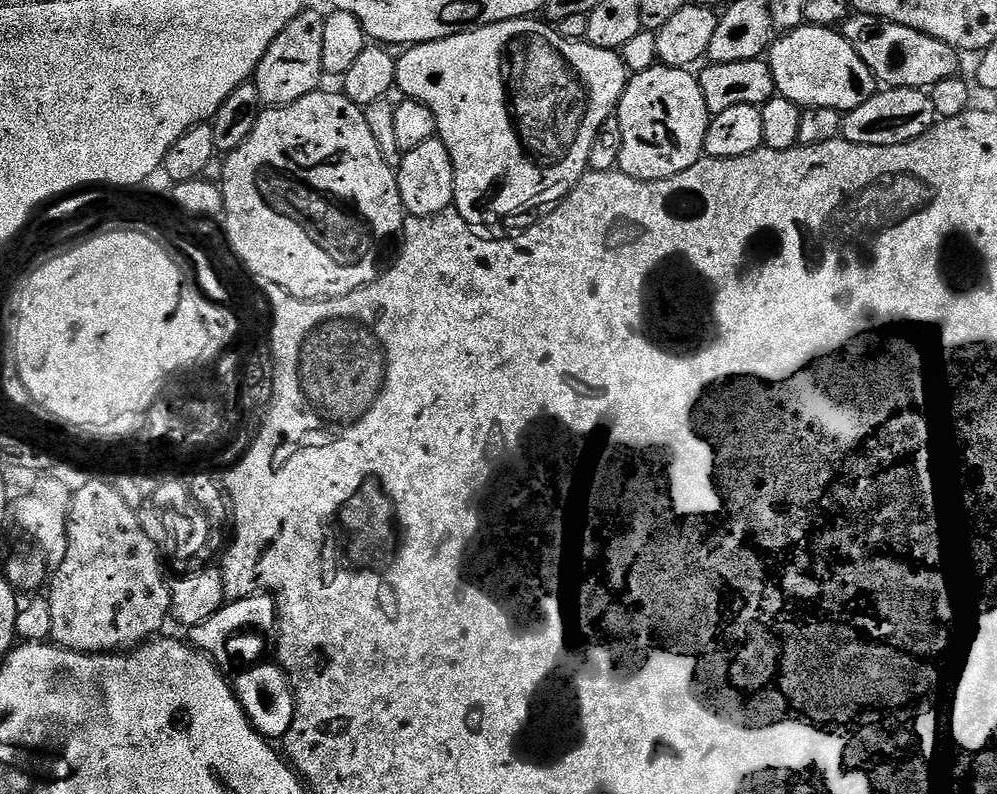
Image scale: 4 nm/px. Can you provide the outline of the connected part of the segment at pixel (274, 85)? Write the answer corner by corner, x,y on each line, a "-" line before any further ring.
311,10
299,12
290,22
290,26
286,26
286,30
282,30
282,34
274,38
270,50
266,50
262,62
258,62
254,77
261,105
279,106
298,102
298,98
321,87
320,79
325,79
326,76
323,68
325,17
324,12
311,12

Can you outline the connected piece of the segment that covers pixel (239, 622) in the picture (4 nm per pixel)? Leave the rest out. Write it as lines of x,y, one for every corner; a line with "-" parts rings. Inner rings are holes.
257,594
247,596
244,600
225,603
223,608
214,614
214,618
206,618
190,632
192,647
200,649
204,655
215,662
217,667
228,669
232,665
250,666
261,661
266,648
264,636
271,637
278,628
276,601
271,595

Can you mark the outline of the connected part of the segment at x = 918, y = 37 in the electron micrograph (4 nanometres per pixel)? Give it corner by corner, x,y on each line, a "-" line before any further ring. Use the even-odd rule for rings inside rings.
856,12
843,21
842,31
846,42
854,46
858,58
876,76
884,88
919,88
930,90
948,76
957,75
957,49
950,47
930,34
922,34
910,26
895,24
865,12

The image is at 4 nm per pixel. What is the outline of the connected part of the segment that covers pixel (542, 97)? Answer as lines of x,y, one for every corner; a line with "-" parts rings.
521,18
518,20
503,20
497,24
481,24
471,30
454,34
450,38
442,38
425,44
414,44
405,47
404,53
396,61
396,88
404,91
409,100
422,102
436,116
438,139
450,150
450,158
454,166
454,207
467,224
473,228
483,229
483,224
496,224
523,208
539,202
543,196
549,196
552,202
559,202
568,195
584,173
589,171
588,159
590,146
594,146
594,134
619,109
624,87
628,85
630,73
624,65
623,55
619,51
611,52
589,44
587,39
568,40
561,36
551,23
540,18

